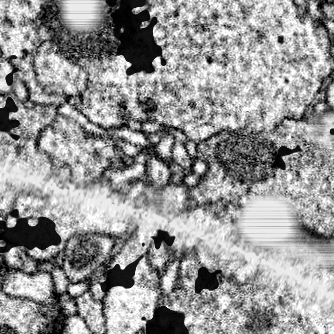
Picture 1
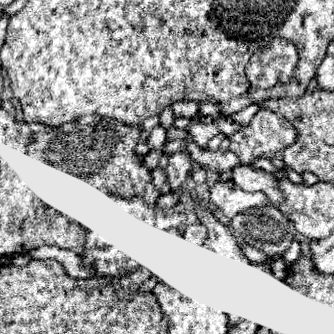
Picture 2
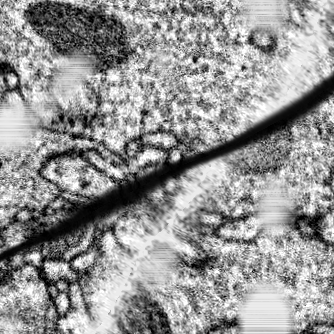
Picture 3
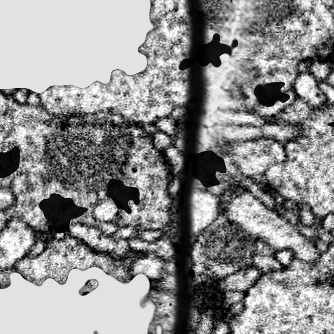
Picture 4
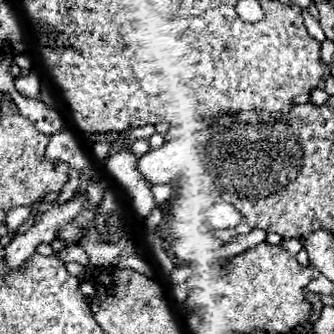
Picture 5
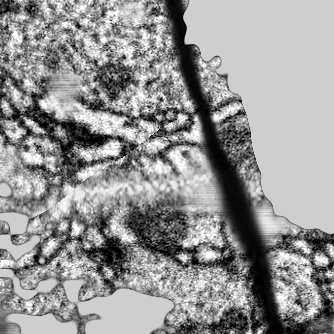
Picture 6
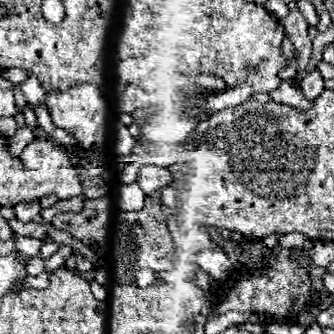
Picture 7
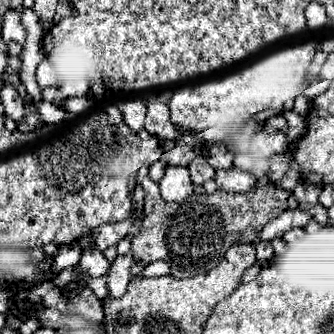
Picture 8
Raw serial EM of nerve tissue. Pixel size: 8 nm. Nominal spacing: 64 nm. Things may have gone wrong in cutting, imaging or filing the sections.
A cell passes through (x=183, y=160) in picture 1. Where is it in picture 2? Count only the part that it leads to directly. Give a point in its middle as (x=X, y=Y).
(x=157, y=138)

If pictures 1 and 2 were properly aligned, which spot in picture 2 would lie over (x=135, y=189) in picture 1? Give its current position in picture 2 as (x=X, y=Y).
(x=199, y=173)

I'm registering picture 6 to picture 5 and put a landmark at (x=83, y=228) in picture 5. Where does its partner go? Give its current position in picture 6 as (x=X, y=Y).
(x=102, y=208)

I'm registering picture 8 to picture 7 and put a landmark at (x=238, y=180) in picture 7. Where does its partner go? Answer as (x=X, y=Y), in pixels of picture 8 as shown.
(x=107, y=170)

